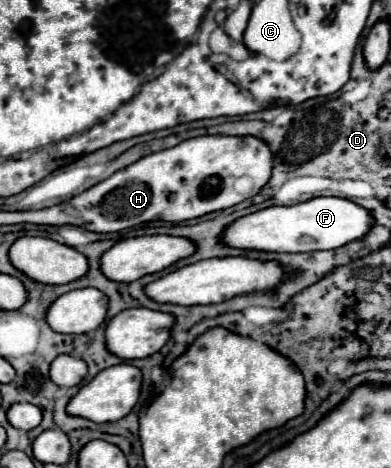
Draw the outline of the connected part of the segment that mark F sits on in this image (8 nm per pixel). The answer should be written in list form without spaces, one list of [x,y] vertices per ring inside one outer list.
[[[314,197],[290,207],[266,207],[236,219],[220,233],[220,243],[234,249],[254,249],[266,253],[300,253],[316,249],[336,249],[366,235],[372,217],[360,205],[338,197]]]

